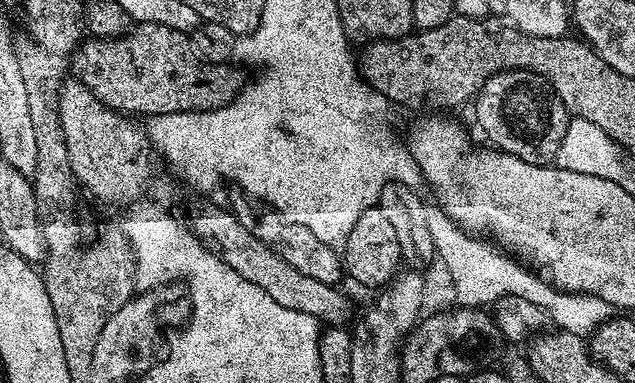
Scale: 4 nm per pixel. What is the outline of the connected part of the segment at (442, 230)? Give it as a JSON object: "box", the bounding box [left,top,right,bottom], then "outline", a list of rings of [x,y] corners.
{"box":[427,205,614,338],"outline":[[[429,205],[427,219],[437,259],[447,266],[451,273],[456,291],[455,303],[459,307],[484,308],[504,295],[521,296],[533,304],[538,304],[546,311],[557,329],[583,338],[589,337],[597,327],[613,317],[614,308],[607,305],[600,297],[589,294],[570,294],[564,290],[557,290],[539,274],[529,270],[522,262],[497,245],[490,243],[487,239],[474,237],[461,229],[456,222],[446,216],[442,206]]]}

